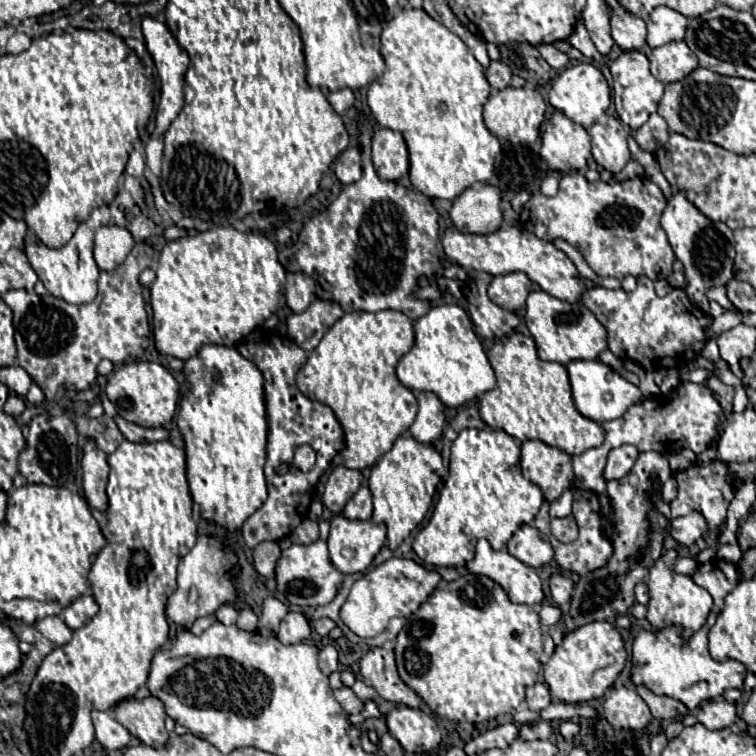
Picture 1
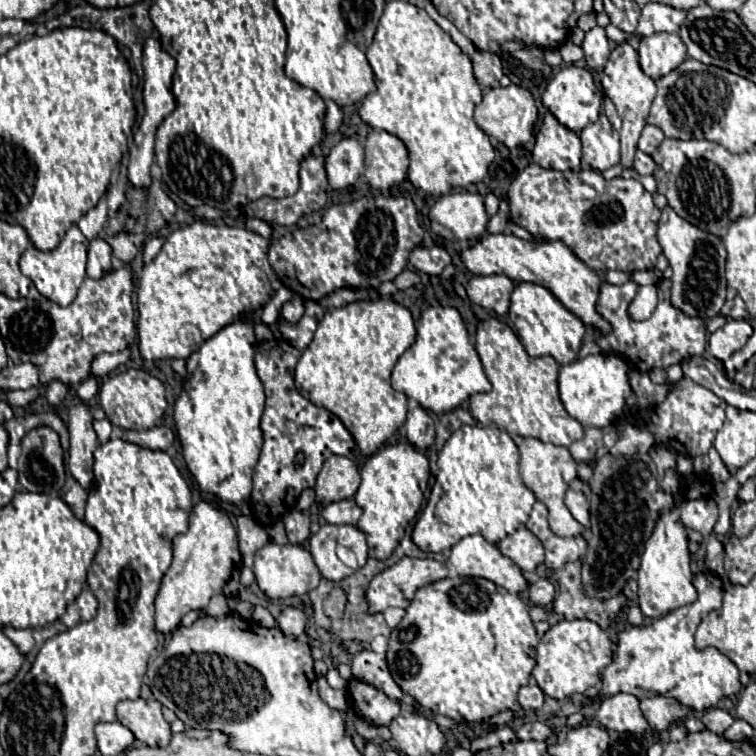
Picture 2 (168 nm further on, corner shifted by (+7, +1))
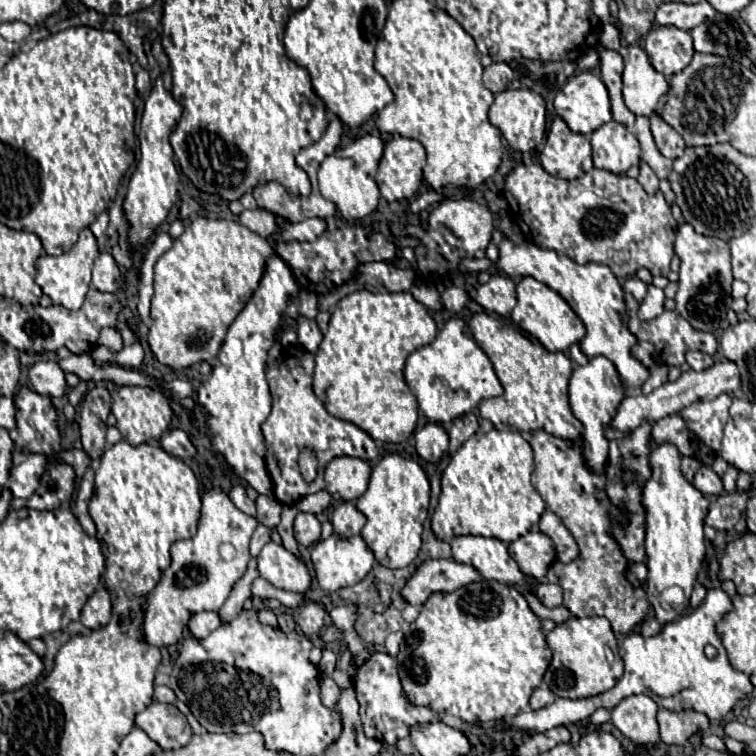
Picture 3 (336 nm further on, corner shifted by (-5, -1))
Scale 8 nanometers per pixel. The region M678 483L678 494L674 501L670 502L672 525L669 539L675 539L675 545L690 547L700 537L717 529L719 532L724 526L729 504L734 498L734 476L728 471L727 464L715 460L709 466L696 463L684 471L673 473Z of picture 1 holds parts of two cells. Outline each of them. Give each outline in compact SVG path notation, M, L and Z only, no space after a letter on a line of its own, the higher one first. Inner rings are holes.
M715 460L709 466L696 463L684 471L673 473L676 483L678 483L678 494L674 501L670 502L671 518L688 515L690 511L700 511L703 514L708 530L719 532L724 526L729 504L734 498L734 476L728 471L727 464L723 461Z
M690 511L690 514L672 519L669 539L675 539L675 545L690 547L694 545L700 537L707 537L710 531L700 511Z

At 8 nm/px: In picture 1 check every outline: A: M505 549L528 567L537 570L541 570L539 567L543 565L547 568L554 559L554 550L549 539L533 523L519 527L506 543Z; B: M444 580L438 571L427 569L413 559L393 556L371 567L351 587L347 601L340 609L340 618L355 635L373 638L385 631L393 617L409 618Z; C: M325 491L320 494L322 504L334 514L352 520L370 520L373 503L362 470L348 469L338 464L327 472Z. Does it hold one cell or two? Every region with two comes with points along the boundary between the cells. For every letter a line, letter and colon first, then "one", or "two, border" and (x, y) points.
A: one
B: one
C: two, border (364, 483), (346, 501), (340, 513)

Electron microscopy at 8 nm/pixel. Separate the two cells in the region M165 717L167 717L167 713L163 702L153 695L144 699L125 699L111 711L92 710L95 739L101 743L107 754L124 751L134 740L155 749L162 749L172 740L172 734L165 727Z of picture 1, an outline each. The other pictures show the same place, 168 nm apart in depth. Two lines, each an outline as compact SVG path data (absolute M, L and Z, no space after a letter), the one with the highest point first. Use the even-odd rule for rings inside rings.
M153 695L144 699L120 701L111 712L116 721L131 733L135 741L162 749L172 740L172 734L165 727L167 713L163 702Z
M92 710L95 739L101 743L105 753L124 751L133 743L131 733L117 722L111 711Z

